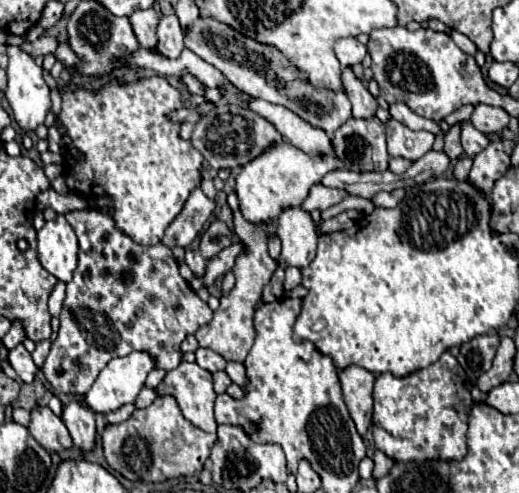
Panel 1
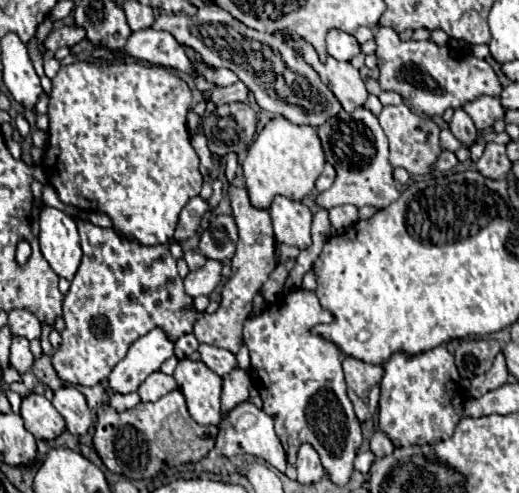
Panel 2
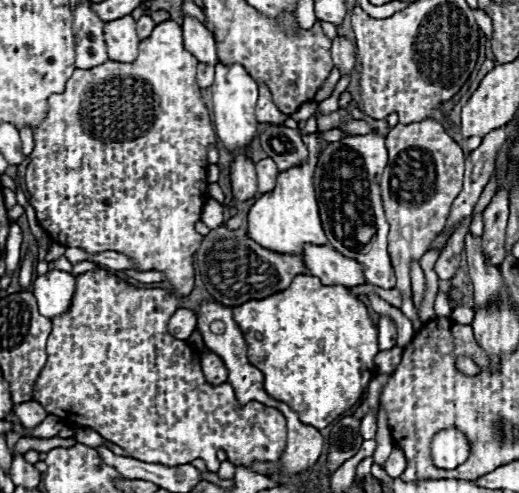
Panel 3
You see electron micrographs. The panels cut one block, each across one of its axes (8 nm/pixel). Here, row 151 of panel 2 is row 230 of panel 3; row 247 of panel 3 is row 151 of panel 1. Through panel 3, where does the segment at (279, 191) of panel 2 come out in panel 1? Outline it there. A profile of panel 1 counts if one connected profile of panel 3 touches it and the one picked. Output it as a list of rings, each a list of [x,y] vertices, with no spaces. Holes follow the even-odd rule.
[[[280,140],[262,150],[252,162],[242,166],[242,172],[236,178],[236,194],[240,200],[240,210],[248,222],[270,222],[276,220],[282,212],[282,206],[300,206],[308,196],[310,188],[322,180],[322,176],[334,168],[342,168],[338,158],[328,156],[310,156],[290,142]]]

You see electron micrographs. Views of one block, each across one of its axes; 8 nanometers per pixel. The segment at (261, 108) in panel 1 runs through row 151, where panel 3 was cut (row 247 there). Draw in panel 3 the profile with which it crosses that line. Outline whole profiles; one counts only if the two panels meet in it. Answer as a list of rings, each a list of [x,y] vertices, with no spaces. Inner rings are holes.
[[[302,246],[302,262],[312,276],[318,276],[322,284],[342,284],[342,286],[358,286],[364,282],[364,270],[356,260],[350,260],[336,252],[332,246]]]

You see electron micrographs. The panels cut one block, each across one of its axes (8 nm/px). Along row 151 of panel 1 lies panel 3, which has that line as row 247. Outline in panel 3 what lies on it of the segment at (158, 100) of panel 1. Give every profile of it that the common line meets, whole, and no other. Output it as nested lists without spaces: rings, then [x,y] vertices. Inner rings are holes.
[[[160,22],[148,38],[144,38],[138,46],[138,58],[130,64],[118,64],[116,60],[106,60],[104,64],[98,64],[90,70],[76,70],[70,80],[66,82],[66,88],[62,94],[54,94],[48,98],[48,112],[46,118],[34,128],[34,150],[30,154],[30,164],[24,174],[26,190],[30,194],[28,202],[36,210],[36,218],[40,226],[50,234],[52,242],[62,244],[66,248],[82,248],[88,254],[100,254],[106,250],[114,250],[120,254],[126,254],[136,260],[136,264],[142,270],[160,270],[168,274],[168,282],[174,286],[172,290],[178,296],[186,296],[194,288],[194,268],[192,268],[192,256],[200,246],[202,236],[194,230],[194,224],[200,220],[202,206],[208,200],[206,188],[206,166],[208,166],[208,146],[216,144],[216,134],[212,130],[208,108],[202,100],[202,95],[196,86],[196,64],[198,60],[194,54],[190,54],[184,48],[182,40],[182,28],[172,22]]]

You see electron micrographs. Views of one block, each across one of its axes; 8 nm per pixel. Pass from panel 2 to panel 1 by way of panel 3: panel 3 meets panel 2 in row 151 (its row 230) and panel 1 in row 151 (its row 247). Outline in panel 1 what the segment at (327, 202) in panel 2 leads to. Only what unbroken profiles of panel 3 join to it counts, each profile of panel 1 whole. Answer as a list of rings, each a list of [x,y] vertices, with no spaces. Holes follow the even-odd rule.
[[[350,118],[330,138],[332,150],[346,170],[388,170],[384,124],[376,118]]]

